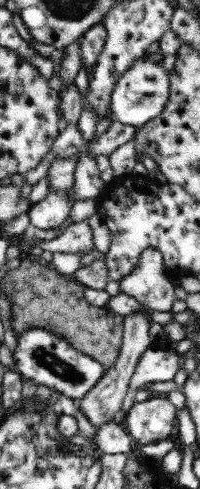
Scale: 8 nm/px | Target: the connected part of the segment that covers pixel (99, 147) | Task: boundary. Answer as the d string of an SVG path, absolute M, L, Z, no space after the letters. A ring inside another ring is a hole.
M114 120L103 134L99 134L93 141L83 144L83 148L79 148L79 152L70 159L78 163L82 157L95 160L100 156L110 157L117 148L130 142L133 134L135 134L135 127Z

